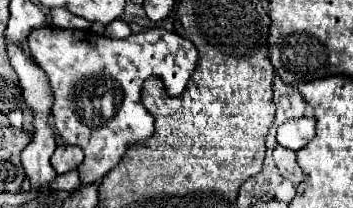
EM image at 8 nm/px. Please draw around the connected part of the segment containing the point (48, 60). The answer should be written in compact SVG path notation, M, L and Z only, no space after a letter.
M41 28L29 34L29 50L33 60L43 68L49 78L53 92L53 126L67 144L75 144L85 152L85 160L79 164L81 182L101 182L111 168L119 164L123 154L137 142L145 142L153 132L153 116L141 104L141 86L147 78L159 76L171 97L177 97L191 80L197 66L197 50L187 40L175 32L163 28L133 34L127 40L113 40L93 30L63 30L63 28Z

